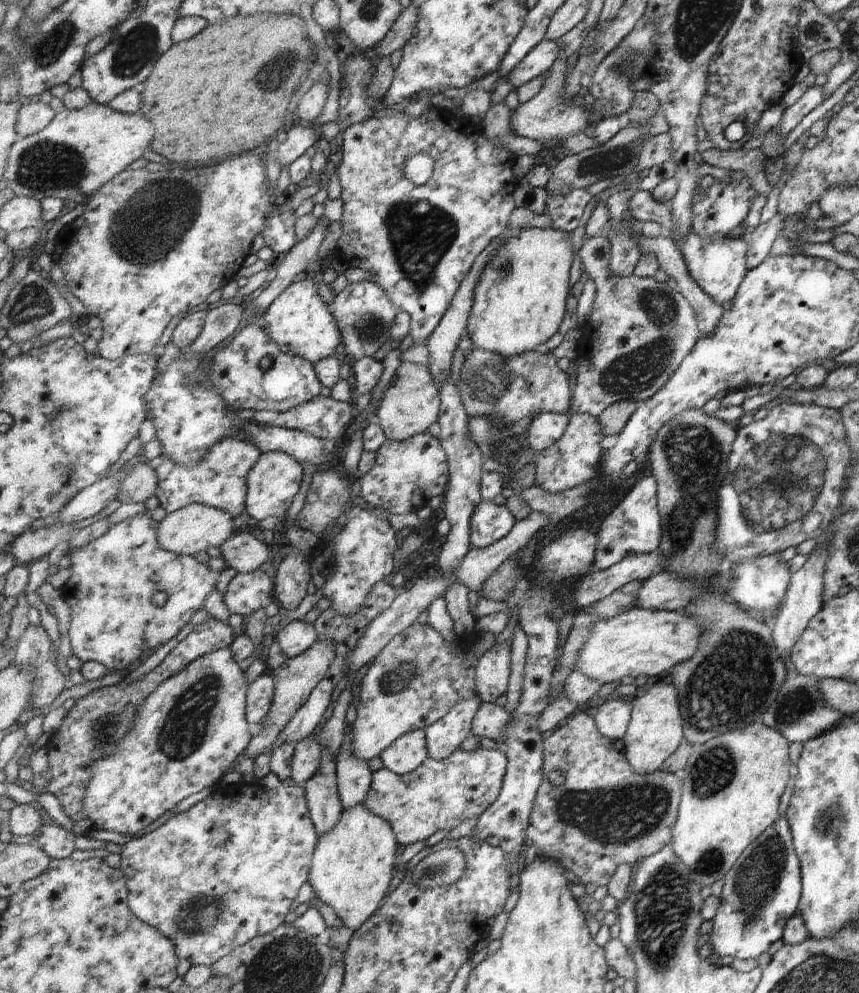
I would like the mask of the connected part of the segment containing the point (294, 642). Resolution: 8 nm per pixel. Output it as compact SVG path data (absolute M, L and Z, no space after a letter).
M311 619L294 620L277 634L282 651L287 658L297 658L309 651L319 640L315 624Z

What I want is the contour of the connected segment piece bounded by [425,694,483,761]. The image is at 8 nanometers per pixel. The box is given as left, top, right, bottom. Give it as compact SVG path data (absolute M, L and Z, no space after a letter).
M475 694L473 698L461 700L451 712L436 724L429 726L427 741L429 757L444 760L452 756L473 735L472 726L476 719L483 698Z

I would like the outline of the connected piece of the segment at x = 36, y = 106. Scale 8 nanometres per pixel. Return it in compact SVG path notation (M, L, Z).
M36 99L31 100L25 106L21 106L19 116L17 116L16 130L22 138L42 132L53 122L56 113L48 104L43 104Z

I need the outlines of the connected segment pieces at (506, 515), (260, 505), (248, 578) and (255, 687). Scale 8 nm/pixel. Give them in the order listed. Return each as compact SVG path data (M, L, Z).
M482 501L471 518L470 540L475 548L489 548L509 536L517 524L505 506Z
M285 452L263 453L248 476L248 496L246 512L257 522L264 518L275 518L278 522L286 520L287 512L301 490L303 482L302 465Z
M263 570L238 573L228 584L223 600L228 614L238 614L247 620L257 610L277 604L275 590L274 578L267 576Z
M271 672L263 674L249 686L247 716L249 723L259 727L269 715L275 696L276 680Z

